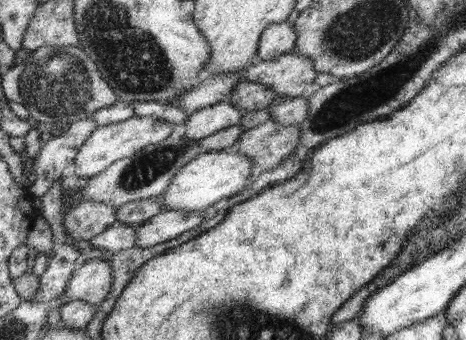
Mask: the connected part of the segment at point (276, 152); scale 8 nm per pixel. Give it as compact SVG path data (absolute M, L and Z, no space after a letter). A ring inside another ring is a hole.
M269 118L265 123L243 131L234 149L249 155L258 172L277 169L299 147L298 125L280 125Z

